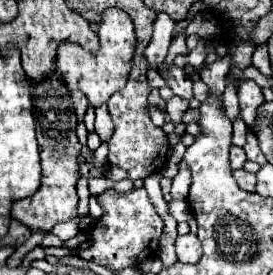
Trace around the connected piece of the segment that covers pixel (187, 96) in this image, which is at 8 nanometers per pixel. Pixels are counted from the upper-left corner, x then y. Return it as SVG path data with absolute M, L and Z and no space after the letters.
M173 66L169 72L163 72L163 78L171 86L171 90L173 90L175 96L181 96L183 100L191 100L193 98L193 90L191 90L193 82L185 76L183 68Z

